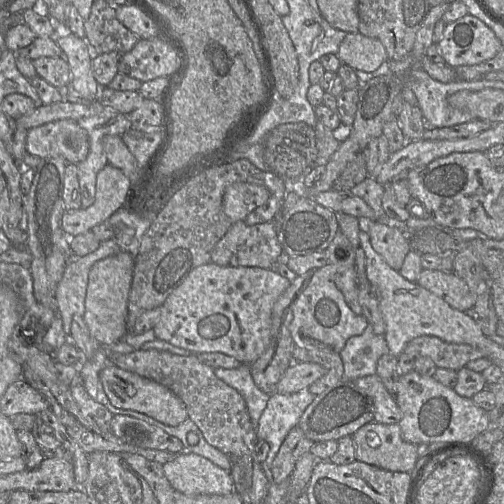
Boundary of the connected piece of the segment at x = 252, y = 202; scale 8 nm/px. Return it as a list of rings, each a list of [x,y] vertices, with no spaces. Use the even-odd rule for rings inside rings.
[[[246,182],[230,184],[223,195],[223,211],[232,223],[245,220],[246,216],[263,205],[269,198],[267,188]]]

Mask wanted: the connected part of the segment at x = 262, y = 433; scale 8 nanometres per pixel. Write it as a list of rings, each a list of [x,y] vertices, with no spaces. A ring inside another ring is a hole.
[[[301,389],[292,394],[275,392],[270,395],[256,429],[258,440],[266,441],[270,447],[263,463],[267,472],[286,436],[298,425],[302,414],[314,398],[315,395],[308,389]]]

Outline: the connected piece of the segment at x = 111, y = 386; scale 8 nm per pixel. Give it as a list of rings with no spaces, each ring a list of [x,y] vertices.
[[[114,364],[104,367],[99,373],[99,379],[109,401],[117,408],[144,413],[168,426],[178,426],[188,418],[183,401],[170,389],[152,379],[121,369]]]

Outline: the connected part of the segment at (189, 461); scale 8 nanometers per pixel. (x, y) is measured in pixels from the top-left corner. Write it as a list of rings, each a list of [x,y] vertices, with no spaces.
[[[183,451],[177,454],[172,461],[163,464],[163,471],[171,486],[188,496],[227,495],[234,491],[229,472],[195,453]]]

